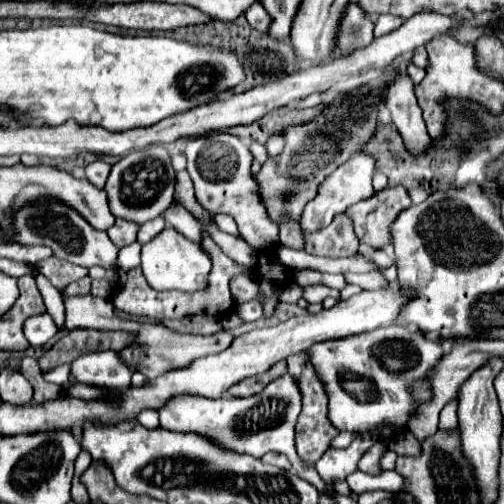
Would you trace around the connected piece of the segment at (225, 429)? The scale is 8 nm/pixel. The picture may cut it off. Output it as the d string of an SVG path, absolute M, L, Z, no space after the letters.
M284 373L280 379L266 385L266 389L258 395L238 399L204 399L204 397L190 397L182 395L180 399L172 399L168 407L160 407L160 425L172 431L192 431L200 433L204 437L210 437L238 453L248 453L254 457L262 457L268 451L282 453L290 459L292 467L298 471L300 477L310 481L321 495L326 491L326 485L321 477L318 477L314 467L304 467L300 463L300 455L296 455L294 447L294 427L296 419L300 415L300 387L296 387L296 379L292 375Z

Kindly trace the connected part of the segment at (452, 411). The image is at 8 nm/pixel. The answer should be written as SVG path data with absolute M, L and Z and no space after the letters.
M454 399L446 403L446 407L440 411L440 425L438 425L440 431L456 431L456 407L458 401Z

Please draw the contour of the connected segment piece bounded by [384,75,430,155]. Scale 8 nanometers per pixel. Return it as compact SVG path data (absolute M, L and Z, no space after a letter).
M400 75L388 91L384 91L386 107L392 113L392 123L404 137L408 151L414 155L422 153L430 145L430 135L426 131L426 123L414 95L414 83L408 75Z

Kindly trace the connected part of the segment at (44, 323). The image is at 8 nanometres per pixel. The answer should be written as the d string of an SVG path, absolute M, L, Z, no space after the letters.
M50 313L36 315L32 319L26 319L26 323L24 323L24 335L34 347L44 345L48 339L52 339L56 335L56 331L58 331L58 327Z

